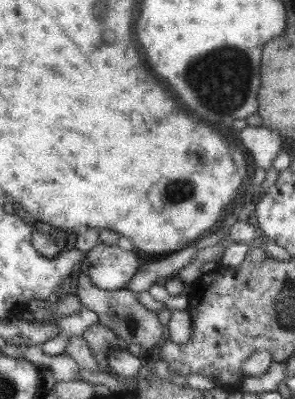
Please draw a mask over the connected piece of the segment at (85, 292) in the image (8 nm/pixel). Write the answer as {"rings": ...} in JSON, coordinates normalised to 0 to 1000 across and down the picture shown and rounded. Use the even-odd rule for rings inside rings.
{"rings":[[[271,684],[258,739],[278,767],[325,784],[332,810],[369,822],[390,845],[414,850],[431,865],[461,862],[485,877],[498,877],[529,865],[549,840],[553,815],[536,807],[529,784],[481,767],[444,729],[420,729],[414,722],[342,727],[312,714],[298,689]]]}

